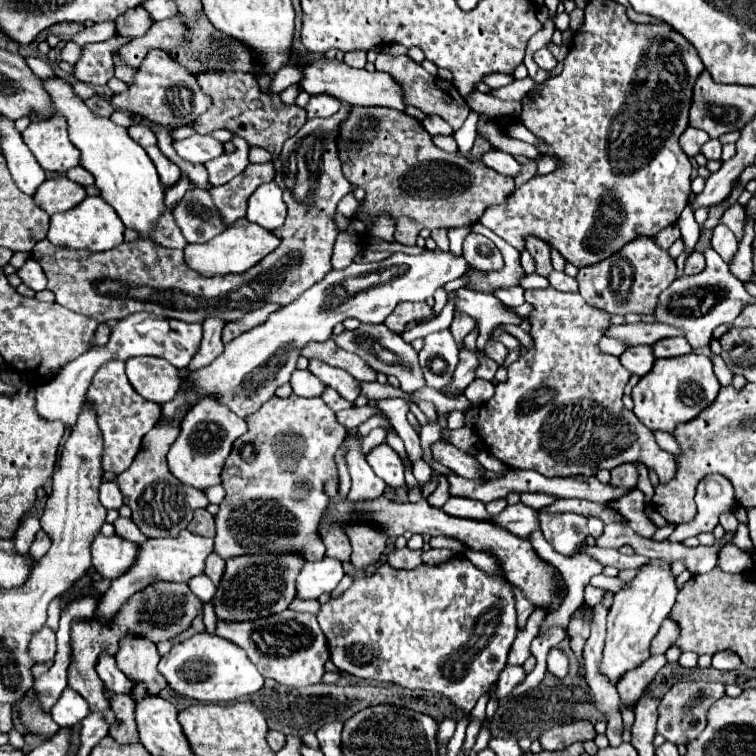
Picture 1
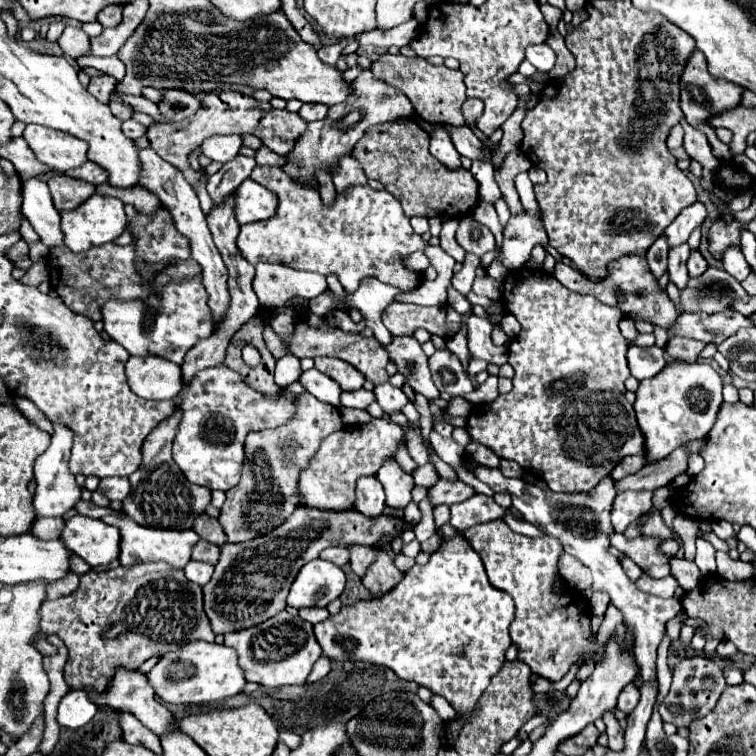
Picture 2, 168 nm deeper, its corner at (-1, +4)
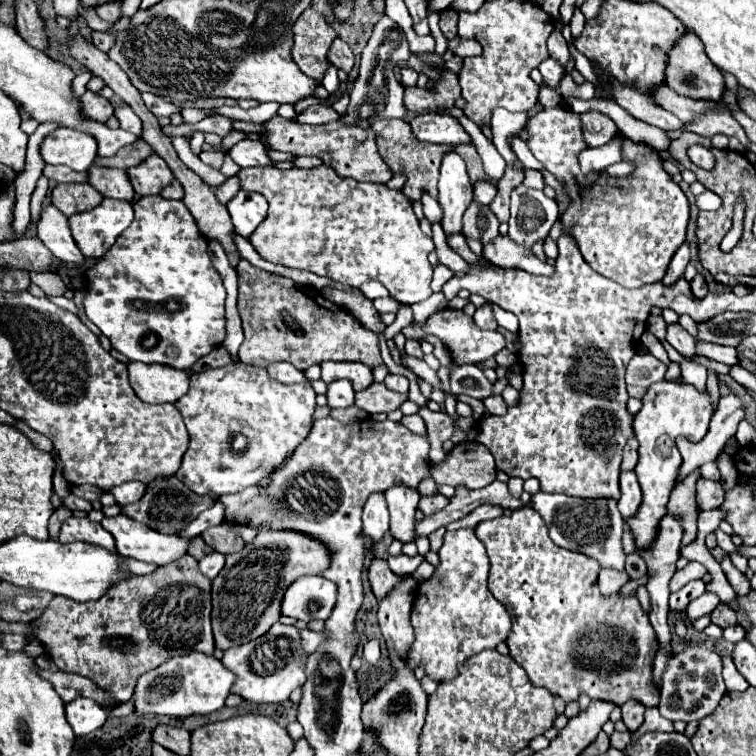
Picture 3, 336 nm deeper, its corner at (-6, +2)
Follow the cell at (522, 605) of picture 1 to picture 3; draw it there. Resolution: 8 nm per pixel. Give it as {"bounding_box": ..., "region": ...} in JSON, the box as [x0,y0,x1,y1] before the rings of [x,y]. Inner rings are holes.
{"bounding_box":[476,507,660,707],"region":[[[530,507],[518,509],[510,517],[502,515],[482,521],[476,527],[476,535],[484,543],[490,559],[488,589],[512,615],[512,629],[506,641],[510,657],[528,673],[534,685],[548,689],[564,703],[578,701],[586,693],[590,699],[612,701],[618,707],[630,699],[640,701],[644,707],[658,707],[660,691],[652,685],[650,667],[650,653],[656,653],[656,633],[636,593],[602,595],[596,581],[600,565],[592,557],[554,545],[542,517]]]}

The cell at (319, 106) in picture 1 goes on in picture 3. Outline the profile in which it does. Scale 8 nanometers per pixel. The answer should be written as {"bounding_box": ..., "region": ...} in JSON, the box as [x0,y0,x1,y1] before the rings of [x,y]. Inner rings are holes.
{"bounding_box":[296,103,340,125],"region":[[[322,103],[308,107],[304,113],[300,113],[296,117],[296,121],[308,123],[308,125],[324,125],[324,123],[330,123],[330,121],[336,121],[336,119],[340,119],[340,115],[332,107],[322,105]]]}

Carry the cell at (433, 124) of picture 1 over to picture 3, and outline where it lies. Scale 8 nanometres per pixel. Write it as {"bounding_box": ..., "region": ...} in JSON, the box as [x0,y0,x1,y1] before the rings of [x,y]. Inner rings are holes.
{"bounding_box":[436,151,472,237],"region":[[[452,151],[446,153],[442,161],[436,201],[444,211],[442,229],[446,237],[462,233],[462,215],[472,201],[472,185],[462,157],[458,157]]]}

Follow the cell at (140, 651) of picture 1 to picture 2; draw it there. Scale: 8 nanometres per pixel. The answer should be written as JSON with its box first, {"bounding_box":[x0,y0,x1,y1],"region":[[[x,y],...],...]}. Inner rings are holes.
{"bounding_box":[89,667,175,735],"region":[[[119,667],[113,687],[107,693],[89,693],[89,697],[93,703],[111,705],[115,711],[131,711],[145,727],[151,727],[155,735],[165,733],[167,725],[175,723],[167,707],[157,701],[155,689],[141,671]]]}

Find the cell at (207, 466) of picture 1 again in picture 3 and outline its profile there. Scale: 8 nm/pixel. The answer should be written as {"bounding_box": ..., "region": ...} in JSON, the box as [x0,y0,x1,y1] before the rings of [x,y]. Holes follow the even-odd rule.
{"bounding_box":[174,363,316,497],"region":[[[232,363],[232,365],[224,365],[224,367],[220,367],[220,369],[206,369],[206,371],[200,371],[200,373],[192,373],[192,375],[190,375],[190,391],[188,391],[184,397],[180,397],[180,401],[176,401],[174,405],[176,405],[176,409],[180,411],[180,415],[182,415],[184,423],[186,423],[186,429],[188,429],[188,433],[190,433],[190,447],[188,447],[184,459],[182,459],[182,465],[180,465],[178,473],[176,473],[176,477],[178,477],[184,485],[188,485],[188,489],[192,489],[192,491],[198,493],[198,495],[220,497],[220,495],[224,495],[224,493],[238,493],[238,491],[242,491],[242,489],[246,489],[246,487],[250,487],[250,485],[262,481],[272,469],[276,469],[276,467],[308,437],[310,427],[312,427],[312,415],[314,415],[314,409],[316,409],[316,393],[314,393],[314,389],[312,389],[310,383],[284,385],[284,383],[272,379],[266,369],[256,369],[254,365],[244,365],[244,363]],[[236,435],[244,435],[244,437],[246,437],[246,447],[232,447],[232,441],[236,439]]]}

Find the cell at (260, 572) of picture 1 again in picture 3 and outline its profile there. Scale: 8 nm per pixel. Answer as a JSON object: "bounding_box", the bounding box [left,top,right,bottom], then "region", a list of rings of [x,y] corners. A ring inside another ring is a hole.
{"bounding_box":[212,531,330,651],"region":[[[294,531],[258,533],[240,553],[228,555],[224,575],[220,571],[212,581],[212,629],[216,647],[226,651],[268,633],[280,617],[284,589],[302,575],[320,575],[328,563],[330,557],[322,543]]]}

